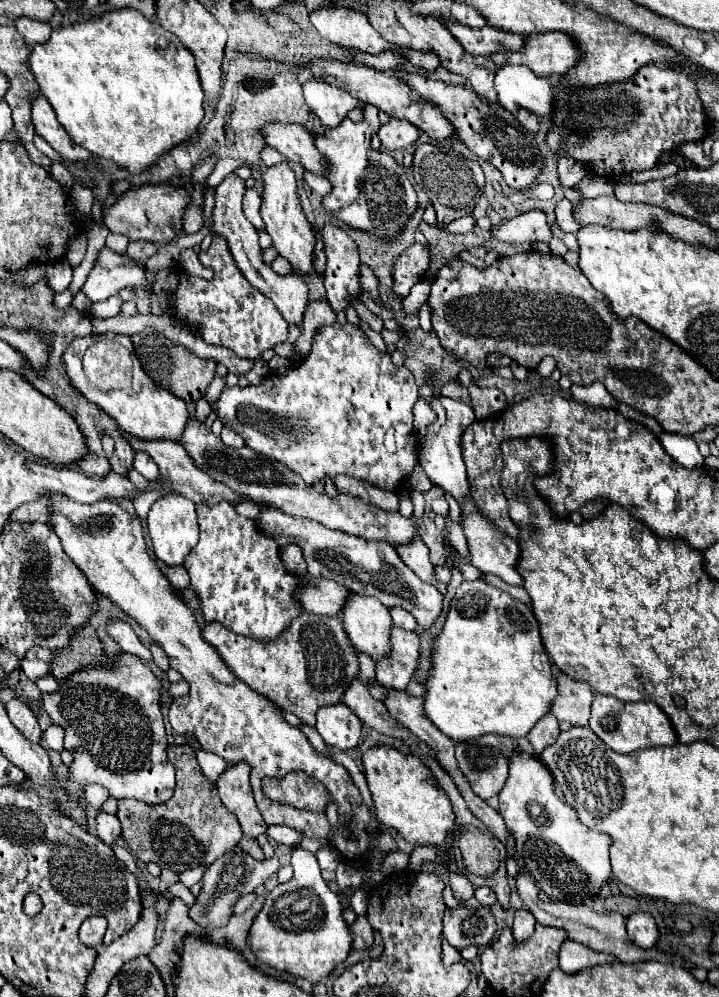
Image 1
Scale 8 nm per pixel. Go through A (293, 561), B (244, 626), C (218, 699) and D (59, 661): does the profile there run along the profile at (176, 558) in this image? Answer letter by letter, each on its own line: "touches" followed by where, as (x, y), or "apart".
A: apart
B: touches (198, 534)
C: touches (145, 534)
D: apart

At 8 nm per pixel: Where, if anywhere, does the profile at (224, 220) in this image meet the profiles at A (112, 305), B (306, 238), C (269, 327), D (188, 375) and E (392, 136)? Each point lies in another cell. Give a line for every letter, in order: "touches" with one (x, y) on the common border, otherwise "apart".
A: apart
B: touches (299, 275)
C: touches (249, 282)
D: apart
E: apart

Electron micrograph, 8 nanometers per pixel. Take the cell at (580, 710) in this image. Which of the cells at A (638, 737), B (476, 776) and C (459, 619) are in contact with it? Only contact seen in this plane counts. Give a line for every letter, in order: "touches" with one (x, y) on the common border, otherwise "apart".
A: touches (590, 709)
B: apart
C: touches (556, 688)

